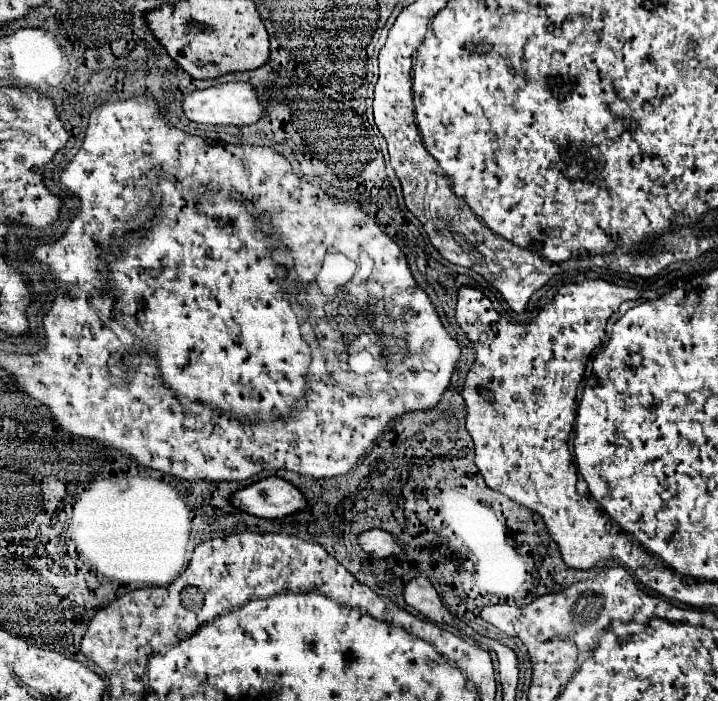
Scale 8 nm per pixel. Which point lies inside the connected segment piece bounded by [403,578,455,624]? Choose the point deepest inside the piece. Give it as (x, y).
(419, 594)

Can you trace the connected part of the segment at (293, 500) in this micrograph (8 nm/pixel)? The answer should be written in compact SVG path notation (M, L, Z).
M263 478L231 496L231 504L259 518L285 518L301 512L307 504L305 496L283 478Z

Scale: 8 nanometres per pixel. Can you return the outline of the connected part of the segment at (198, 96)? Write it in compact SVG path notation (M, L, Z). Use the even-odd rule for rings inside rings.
M229 82L229 84L217 84L205 90L195 90L193 94L185 96L183 100L183 112L189 120L201 122L201 124L227 124L227 126L247 126L261 120L261 116L267 114L265 102L259 102L259 96L251 84L243 82Z

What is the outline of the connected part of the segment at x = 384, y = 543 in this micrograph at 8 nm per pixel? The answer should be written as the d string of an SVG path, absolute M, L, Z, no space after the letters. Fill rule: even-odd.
M369 530L359 536L359 546L373 558L389 558L405 552L405 546L385 530Z

